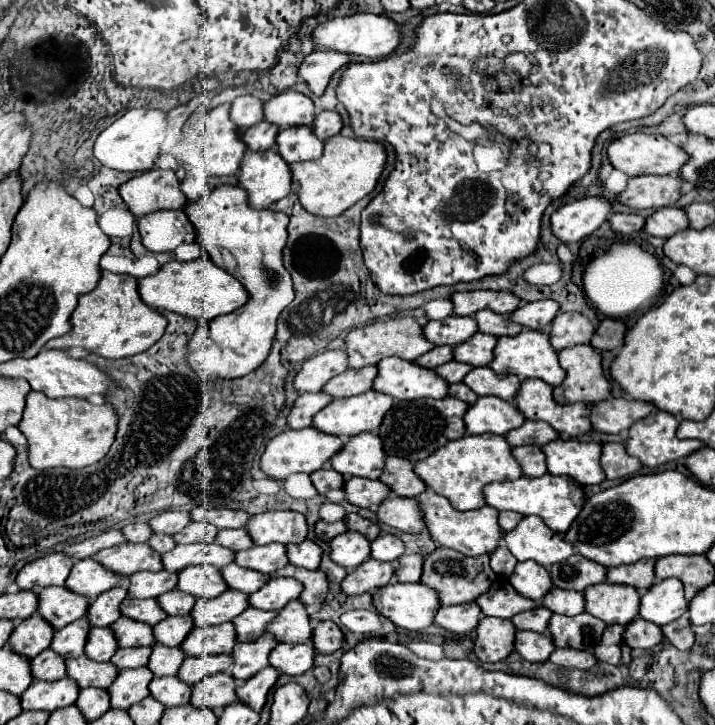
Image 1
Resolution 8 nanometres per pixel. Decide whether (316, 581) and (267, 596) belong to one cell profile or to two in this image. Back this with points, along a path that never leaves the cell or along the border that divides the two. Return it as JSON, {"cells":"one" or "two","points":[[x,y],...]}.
{"cells":"two","points":[[270,579],[285,577],[295,578],[295,580],[298,580],[300,582],[300,585],[302,585],[303,587],[303,591],[301,592],[299,599]]}

